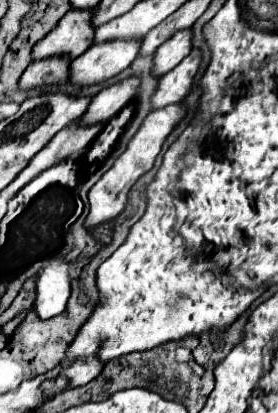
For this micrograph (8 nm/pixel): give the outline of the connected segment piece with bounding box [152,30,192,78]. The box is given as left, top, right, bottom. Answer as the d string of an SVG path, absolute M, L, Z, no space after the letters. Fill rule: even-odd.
M180 30L170 40L166 40L154 54L152 60L152 76L160 78L172 68L176 68L190 54L190 30Z

